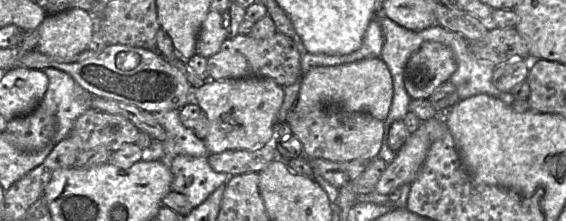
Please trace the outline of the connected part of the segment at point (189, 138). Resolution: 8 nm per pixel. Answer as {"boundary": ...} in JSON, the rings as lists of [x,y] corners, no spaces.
{"boundary":[[[178,109],[150,112],[167,133],[167,137],[163,141],[164,157],[162,161],[169,167],[172,159],[178,155],[208,158],[210,154],[204,140],[199,139],[193,129],[186,128],[182,124],[179,112]]]}

